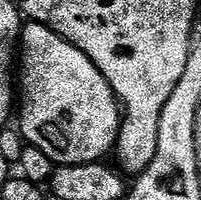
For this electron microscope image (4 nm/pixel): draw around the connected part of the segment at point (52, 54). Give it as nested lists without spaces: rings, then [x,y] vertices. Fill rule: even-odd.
[[[26,23],[21,30],[19,41],[19,131],[28,147],[43,150],[54,165],[96,164],[106,159],[105,155],[114,151],[117,134],[121,131],[123,119],[117,95],[111,90],[107,78],[71,42],[52,32],[42,24]]]

